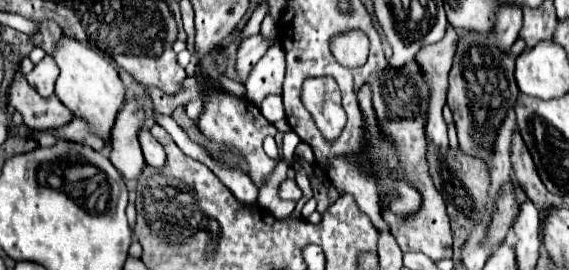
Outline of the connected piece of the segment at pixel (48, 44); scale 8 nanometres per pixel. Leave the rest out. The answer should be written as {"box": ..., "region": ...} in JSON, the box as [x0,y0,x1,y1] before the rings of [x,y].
{"box":[32,21,62,55],"region":[[[42,21],[40,33],[32,39],[38,47],[42,47],[50,55],[50,51],[54,51],[54,47],[58,47],[58,39],[62,39],[62,29],[52,21]]]}

